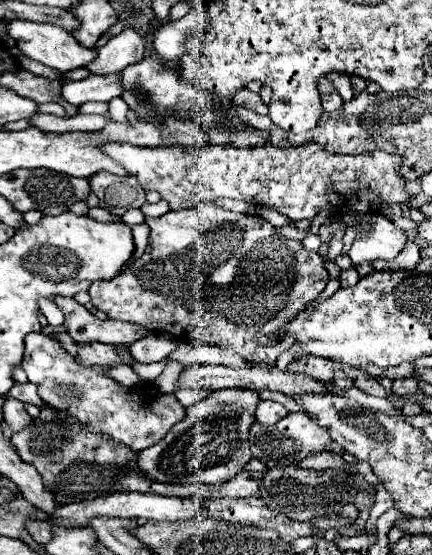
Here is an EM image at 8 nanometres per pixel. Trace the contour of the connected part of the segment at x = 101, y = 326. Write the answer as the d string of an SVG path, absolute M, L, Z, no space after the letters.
M54 299L54 303L64 311L64 325L68 327L70 337L76 343L110 343L110 345L126 345L146 337L150 331L142 325L124 323L124 321L100 321L86 307L78 305L74 299Z

